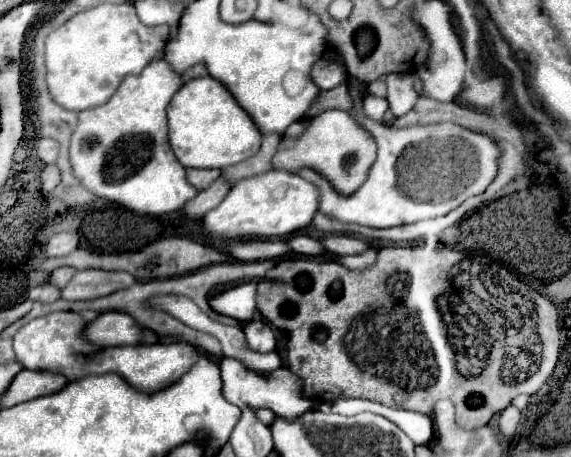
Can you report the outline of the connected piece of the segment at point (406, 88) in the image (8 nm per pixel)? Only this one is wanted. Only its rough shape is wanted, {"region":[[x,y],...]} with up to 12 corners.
{"region":[[415,74],[387,76],[387,102],[397,118],[417,102]]}

